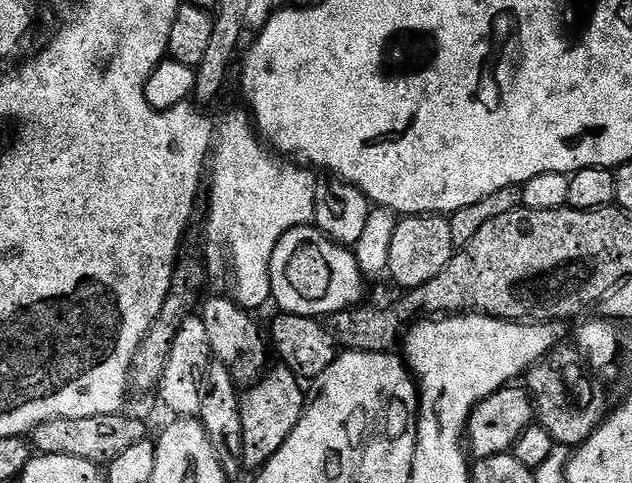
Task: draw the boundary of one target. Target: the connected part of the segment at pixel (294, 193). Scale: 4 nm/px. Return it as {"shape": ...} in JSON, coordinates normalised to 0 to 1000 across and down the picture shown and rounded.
{"shape":[[[384,234],[351,263],[351,329],[340,333],[339,356],[332,362],[332,447],[326,453],[326,495],[323,487],[323,534],[331,567],[337,576],[340,569],[345,578],[358,578],[359,590],[364,592],[362,609],[370,625],[391,640],[415,636],[429,625],[430,524],[437,524],[437,507],[443,491],[449,491],[449,482],[495,464],[497,402],[503,381],[495,352],[457,327],[441,325],[432,311],[424,308],[397,255],[397,240]]]}

